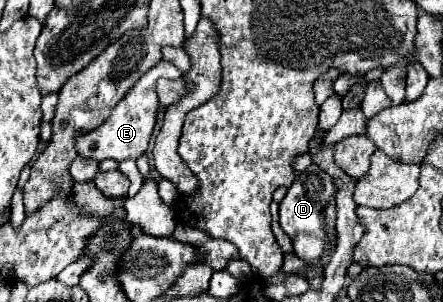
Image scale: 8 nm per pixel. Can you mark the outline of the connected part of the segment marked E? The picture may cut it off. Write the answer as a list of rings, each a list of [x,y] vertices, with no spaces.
[[[161,60],[156,67],[152,67],[148,73],[144,73],[136,85],[126,93],[126,97],[112,109],[110,117],[96,127],[90,133],[82,133],[76,137],[76,153],[86,159],[94,161],[104,161],[104,159],[114,159],[114,161],[124,161],[124,159],[138,159],[140,155],[146,153],[150,137],[154,133],[156,117],[160,111],[158,95],[156,95],[156,81],[160,78],[176,80],[182,73],[168,61]]]

